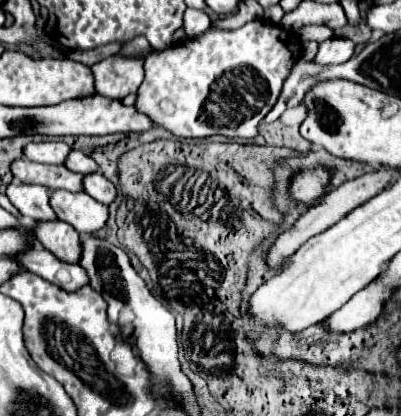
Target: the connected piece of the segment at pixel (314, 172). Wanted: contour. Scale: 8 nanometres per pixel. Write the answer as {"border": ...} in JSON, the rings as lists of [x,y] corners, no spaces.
{"border":[[[314,167],[314,169],[302,169],[292,175],[290,179],[290,197],[296,201],[296,205],[312,207],[318,201],[326,197],[326,189],[330,185],[332,169],[328,167]]]}

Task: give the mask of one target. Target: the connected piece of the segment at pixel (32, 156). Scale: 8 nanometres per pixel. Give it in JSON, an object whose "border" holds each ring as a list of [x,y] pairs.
{"border":[[[46,141],[46,143],[28,143],[22,149],[22,155],[36,163],[62,163],[66,159],[66,153],[70,153],[70,147],[62,141]]]}

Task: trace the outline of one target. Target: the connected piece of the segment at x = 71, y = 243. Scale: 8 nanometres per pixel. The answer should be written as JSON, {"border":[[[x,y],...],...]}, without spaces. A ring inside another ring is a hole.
{"border":[[[36,221],[32,233],[44,249],[54,253],[60,261],[78,263],[80,257],[80,235],[62,221]]]}

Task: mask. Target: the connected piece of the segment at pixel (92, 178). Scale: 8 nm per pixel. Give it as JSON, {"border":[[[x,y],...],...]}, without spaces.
{"border":[[[98,171],[84,175],[82,185],[84,185],[84,191],[86,191],[90,197],[94,197],[96,201],[100,201],[100,203],[104,203],[104,205],[112,203],[114,197],[116,197],[114,185],[112,185],[106,177],[102,177],[102,173],[98,173]]]}

